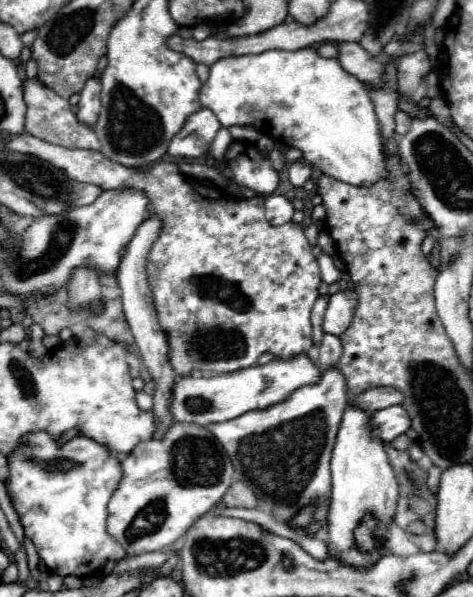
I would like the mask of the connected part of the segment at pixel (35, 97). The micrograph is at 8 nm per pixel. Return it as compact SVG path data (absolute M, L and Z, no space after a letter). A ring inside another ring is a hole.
M27 78L23 82L23 100L27 104L27 118L25 118L25 130L41 140L47 140L51 144L59 144L65 148L71 148L71 144L79 144L79 148L91 148L99 150L99 138L95 136L95 130L83 122L79 122L77 114L73 114L73 108L67 98L61 98L55 90L47 88L37 78ZM57 112L61 118L57 120Z

